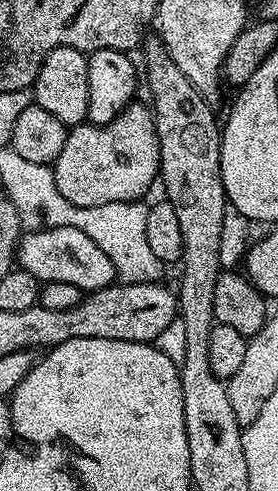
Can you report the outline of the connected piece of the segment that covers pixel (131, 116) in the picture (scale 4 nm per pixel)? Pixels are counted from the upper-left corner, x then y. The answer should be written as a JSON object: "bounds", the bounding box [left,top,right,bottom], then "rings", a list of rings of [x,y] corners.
{"bounds":[52,104,161,207],"rings":[[[148,104],[128,105],[111,123],[82,123],[69,129],[63,151],[52,166],[59,195],[75,207],[99,207],[103,203],[141,201],[161,171],[159,135]]]}

